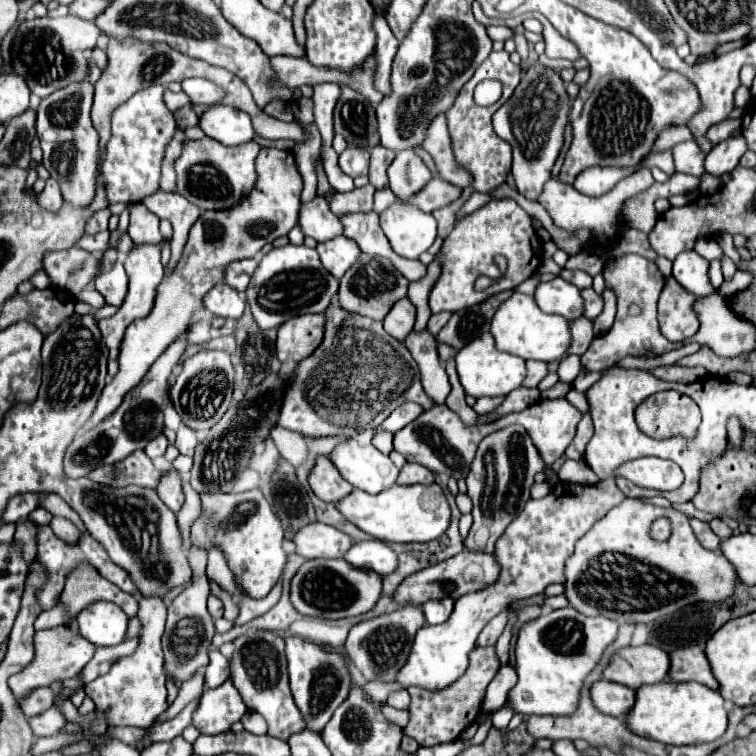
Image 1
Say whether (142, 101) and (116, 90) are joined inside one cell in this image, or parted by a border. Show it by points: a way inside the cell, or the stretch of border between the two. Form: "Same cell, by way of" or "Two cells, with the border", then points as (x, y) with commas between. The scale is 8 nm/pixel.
Two cells, with the border (111, 131), (111, 114), (114, 112), (114, 109), (118, 108), (118, 105), (122, 105), (134, 93), (147, 89), (152, 85), (163, 85), (166, 87)

